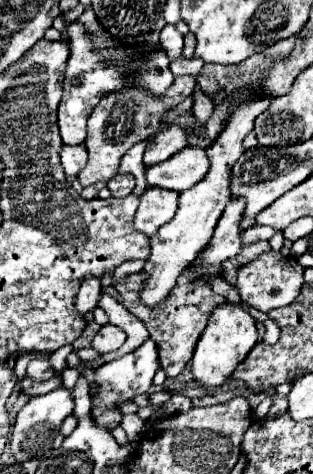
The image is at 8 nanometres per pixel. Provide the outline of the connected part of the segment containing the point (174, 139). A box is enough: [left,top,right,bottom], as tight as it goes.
[144,124,188,164]

